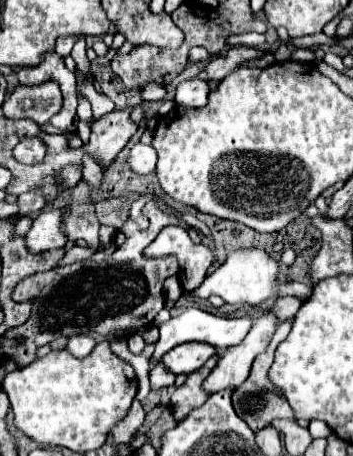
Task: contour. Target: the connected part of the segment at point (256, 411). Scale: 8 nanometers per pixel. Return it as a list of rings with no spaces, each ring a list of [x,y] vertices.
[[[287,320],[287,322],[283,322],[283,324],[277,326],[277,330],[275,330],[275,334],[273,334],[273,338],[271,338],[271,342],[269,342],[269,348],[255,358],[255,362],[253,362],[253,366],[251,366],[249,378],[243,382],[243,386],[239,386],[239,388],[233,392],[233,408],[235,408],[235,412],[247,422],[247,426],[249,426],[253,432],[261,430],[263,426],[269,426],[269,424],[271,424],[273,420],[277,420],[277,418],[289,418],[289,420],[293,418],[291,406],[289,406],[289,402],[283,398],[281,392],[277,392],[277,390],[273,390],[273,392],[271,392],[271,390],[261,390],[261,388],[275,388],[275,386],[271,384],[271,380],[267,378],[267,370],[269,370],[271,364],[273,364],[273,352],[275,352],[275,348],[279,346],[279,342],[283,342],[283,340],[287,338],[289,330],[291,330],[291,320]]]

